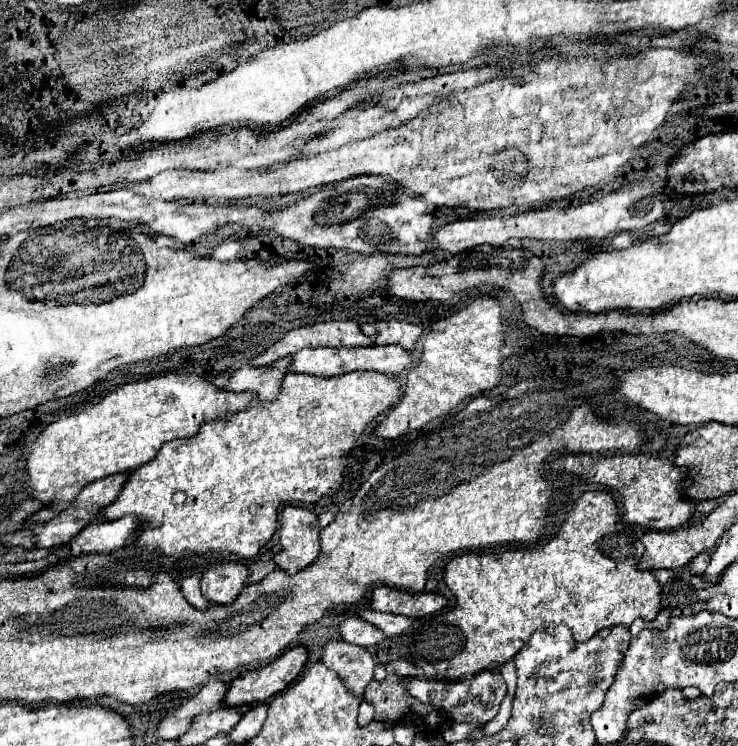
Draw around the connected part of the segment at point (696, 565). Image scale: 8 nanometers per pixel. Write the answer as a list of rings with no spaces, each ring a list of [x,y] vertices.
[[[699,553],[699,555],[689,563],[689,571],[691,571],[693,575],[703,575],[705,567],[709,565],[709,561],[711,561],[711,555],[709,555],[709,553]]]

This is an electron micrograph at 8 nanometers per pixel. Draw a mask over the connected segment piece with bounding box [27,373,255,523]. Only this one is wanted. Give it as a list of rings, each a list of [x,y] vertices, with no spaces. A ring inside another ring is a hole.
[[[161,373],[119,385],[99,403],[59,417],[33,443],[27,459],[27,479],[35,491],[33,497],[47,503],[43,509],[47,513],[35,513],[29,521],[37,523],[53,519],[75,501],[77,493],[81,493],[85,485],[149,463],[163,443],[193,437],[205,421],[223,417],[229,411],[237,413],[253,399],[253,393],[233,393],[223,387],[215,387],[199,373]]]

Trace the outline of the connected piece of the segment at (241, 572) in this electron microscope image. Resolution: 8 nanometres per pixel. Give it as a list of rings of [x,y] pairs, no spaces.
[[[217,561],[203,571],[201,591],[207,601],[231,603],[245,585],[249,569],[239,561]]]

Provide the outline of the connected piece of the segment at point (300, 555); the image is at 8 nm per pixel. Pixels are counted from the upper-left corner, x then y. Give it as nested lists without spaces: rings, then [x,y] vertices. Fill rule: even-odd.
[[[295,505],[285,507],[279,517],[279,541],[281,541],[283,551],[275,555],[277,567],[289,575],[295,575],[301,569],[305,569],[309,563],[313,563],[319,555],[319,531],[321,531],[319,519],[313,511],[303,509],[303,507],[295,507]]]

